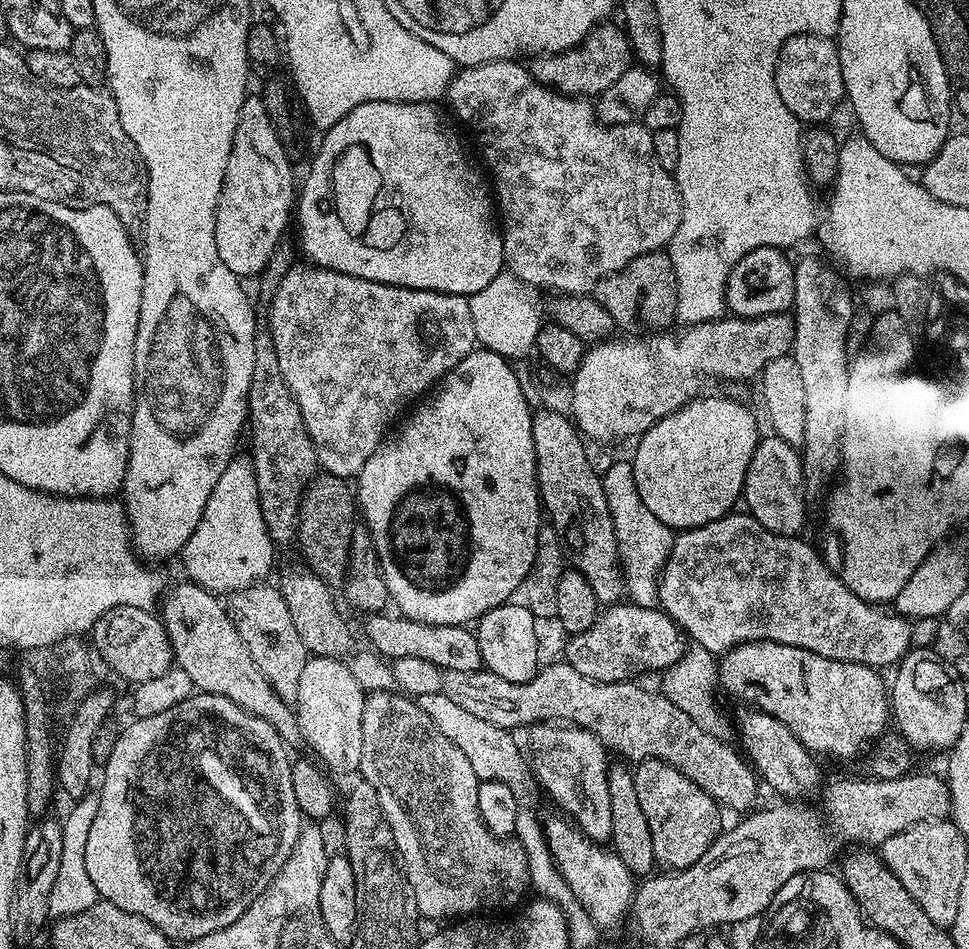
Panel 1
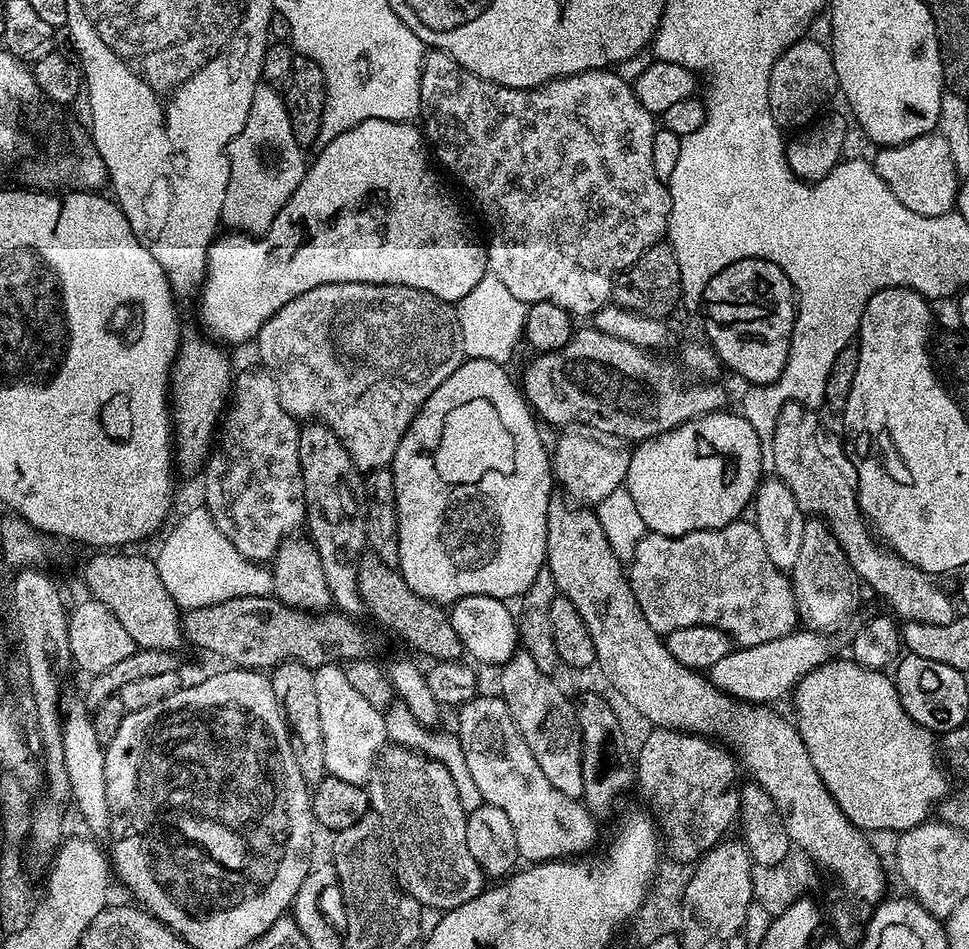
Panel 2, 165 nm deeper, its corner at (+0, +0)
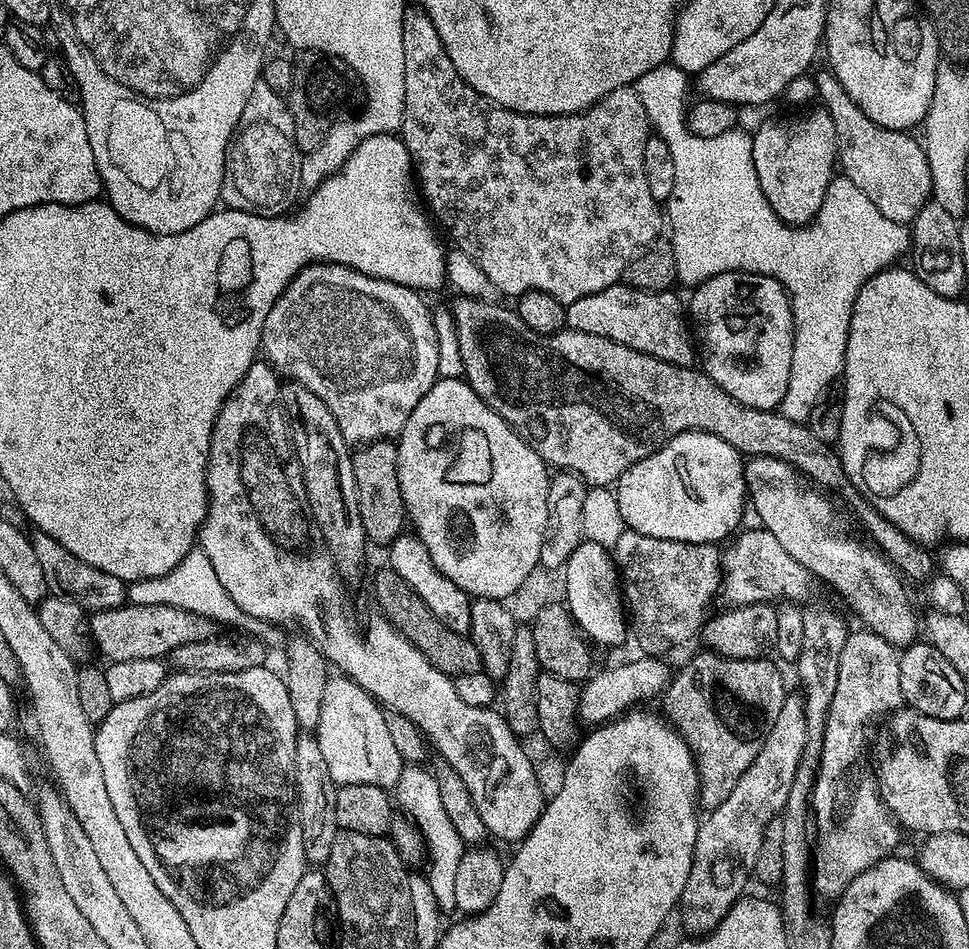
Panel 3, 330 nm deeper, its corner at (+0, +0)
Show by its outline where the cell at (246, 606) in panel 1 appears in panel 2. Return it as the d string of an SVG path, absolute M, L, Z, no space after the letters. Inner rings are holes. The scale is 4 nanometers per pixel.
M283 660L271 669L272 689L278 698L291 735L298 745L296 761L302 778L309 786L315 786L326 774L326 754L322 750L322 721L318 714L318 690L314 690L315 671L297 660Z

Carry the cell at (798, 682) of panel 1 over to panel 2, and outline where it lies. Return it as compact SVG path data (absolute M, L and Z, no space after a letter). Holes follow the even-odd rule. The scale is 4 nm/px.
M851 658L827 660L796 683L791 700L796 707L796 729L826 790L838 802L842 814L861 832L899 834L916 828L937 811L940 801L948 795L949 773L938 755L937 737L906 714L895 679L887 671L864 668Z

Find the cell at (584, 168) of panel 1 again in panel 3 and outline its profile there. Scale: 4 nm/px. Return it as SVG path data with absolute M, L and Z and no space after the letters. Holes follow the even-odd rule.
M408 6L402 18L402 58L406 58L406 98L404 99L404 117L400 123L399 135L412 159L414 175L422 193L423 203L427 211L434 217L435 223L448 231L455 247L461 252L470 254L474 262L478 262L478 270L494 282L497 293L504 292L511 298L518 298L523 292L542 290L546 294L554 294L558 302L566 306L578 302L578 298L586 298L586 294L594 294L598 290L606 290L623 277L626 266L645 248L657 243L662 228L662 208L650 194L650 186L646 186L646 170L642 166L642 150L646 150L646 142L650 135L650 125L641 98L632 86L610 90L597 102L591 104L585 112L575 112L565 116L531 116L515 112L509 108L498 106L488 100L478 90L474 90L454 70L454 62L446 54L442 46L442 38L438 38L438 30L434 30L434 22L419 6Z

